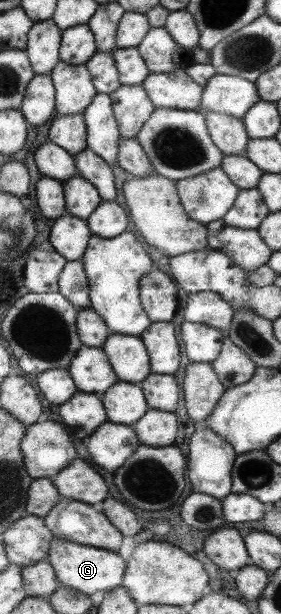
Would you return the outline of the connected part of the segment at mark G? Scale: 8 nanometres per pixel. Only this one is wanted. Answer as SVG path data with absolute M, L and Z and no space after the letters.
M52 537L45 560L53 567L60 586L66 586L89 596L99 590L108 591L122 584L125 562L116 552L75 544Z

